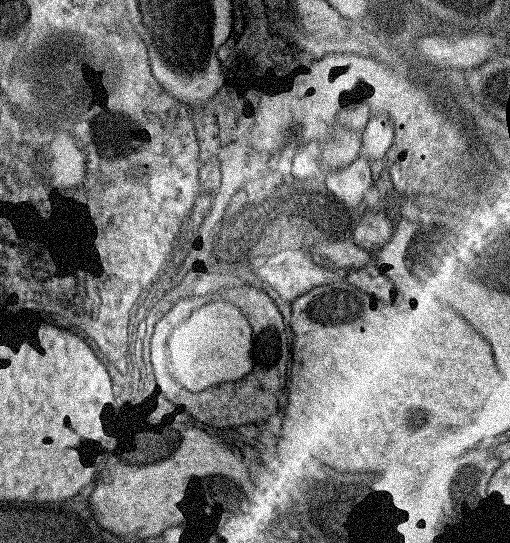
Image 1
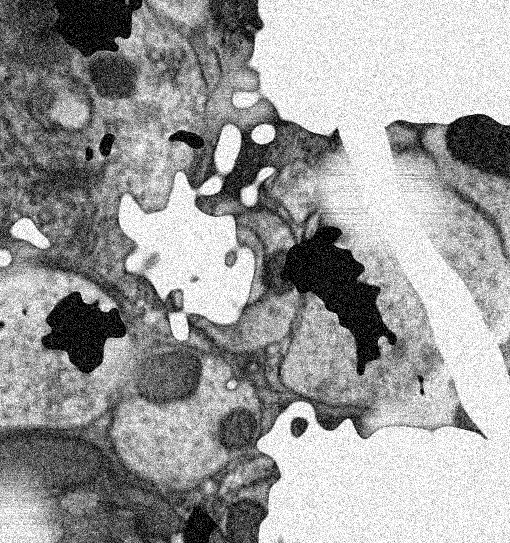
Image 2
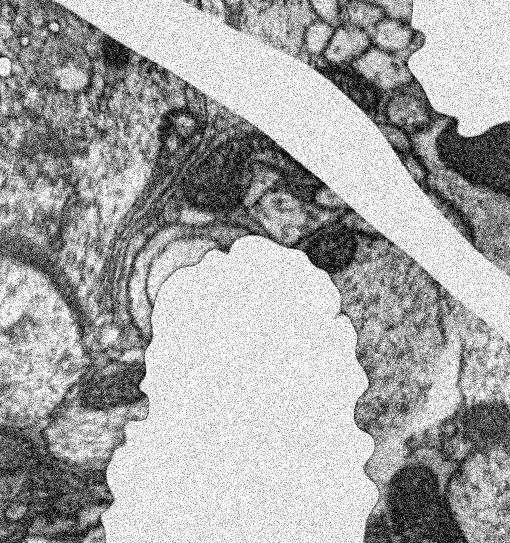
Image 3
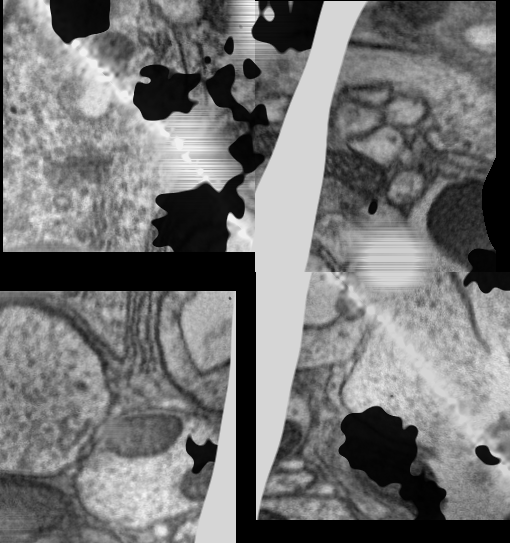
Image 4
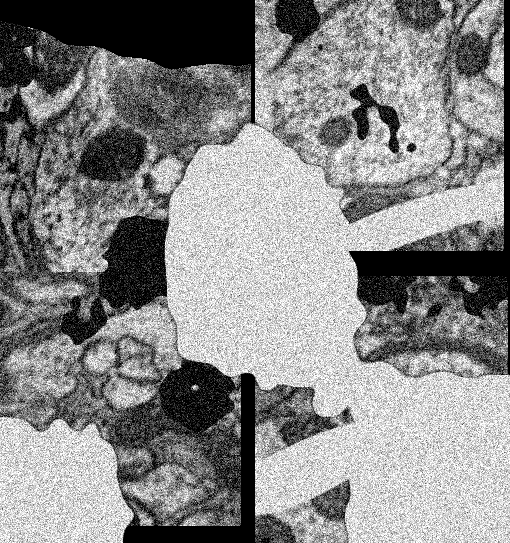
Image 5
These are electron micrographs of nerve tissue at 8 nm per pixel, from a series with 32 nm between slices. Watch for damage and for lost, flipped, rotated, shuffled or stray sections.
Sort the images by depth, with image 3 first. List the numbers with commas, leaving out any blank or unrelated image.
3, 2, 4, 1, 5

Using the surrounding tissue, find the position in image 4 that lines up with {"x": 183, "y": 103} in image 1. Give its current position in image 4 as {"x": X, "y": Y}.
{"x": 171, "y": 27}

